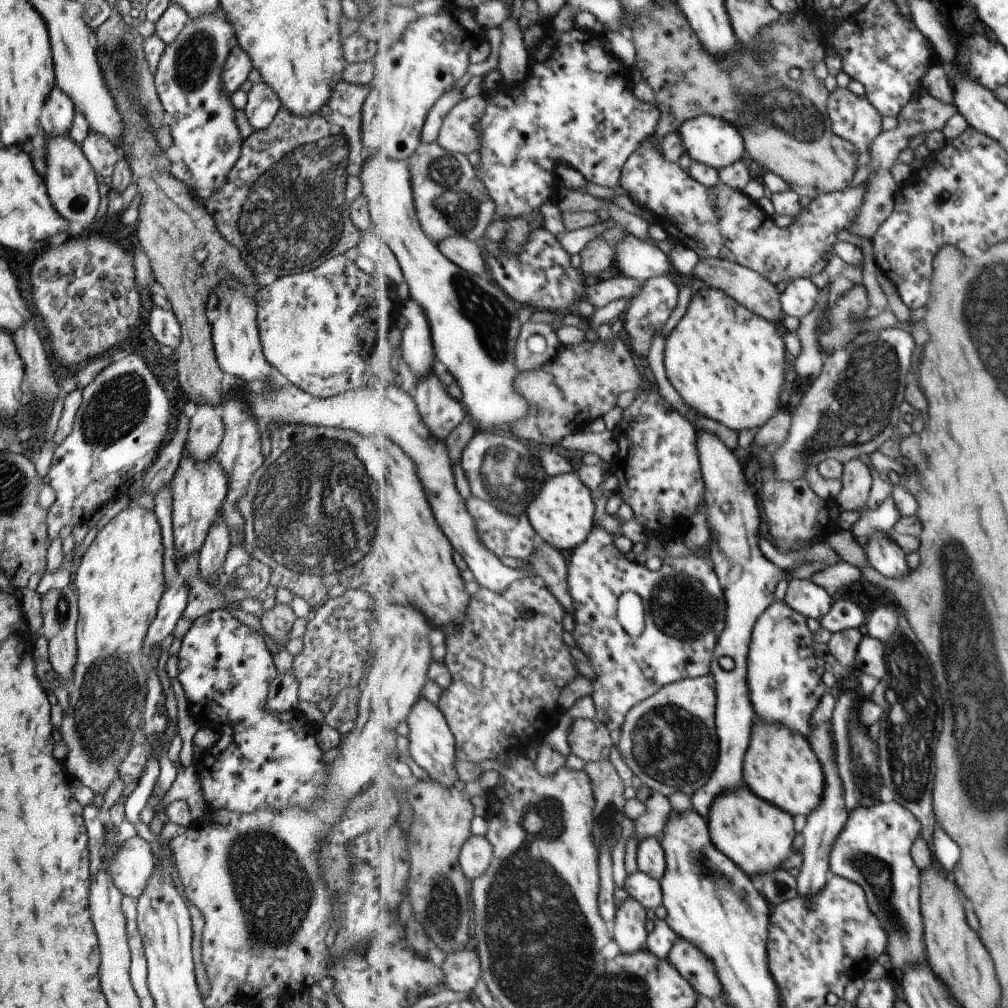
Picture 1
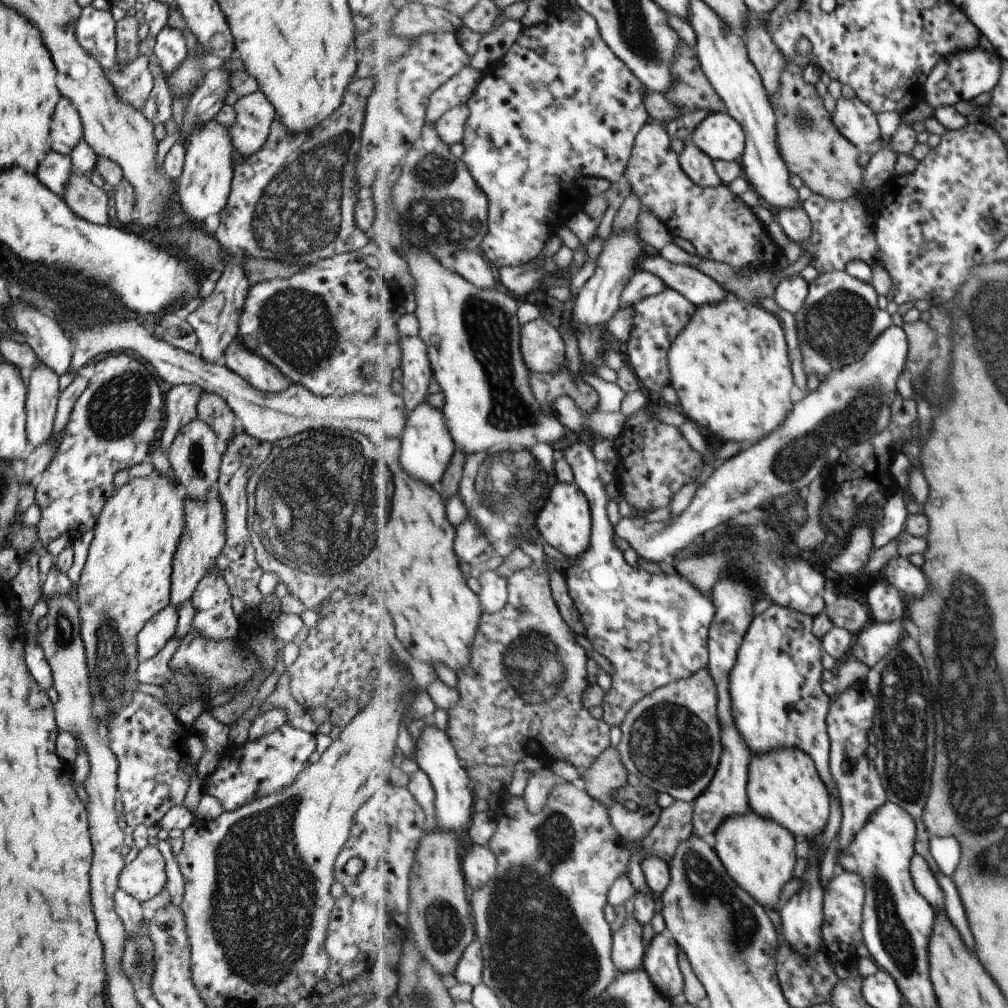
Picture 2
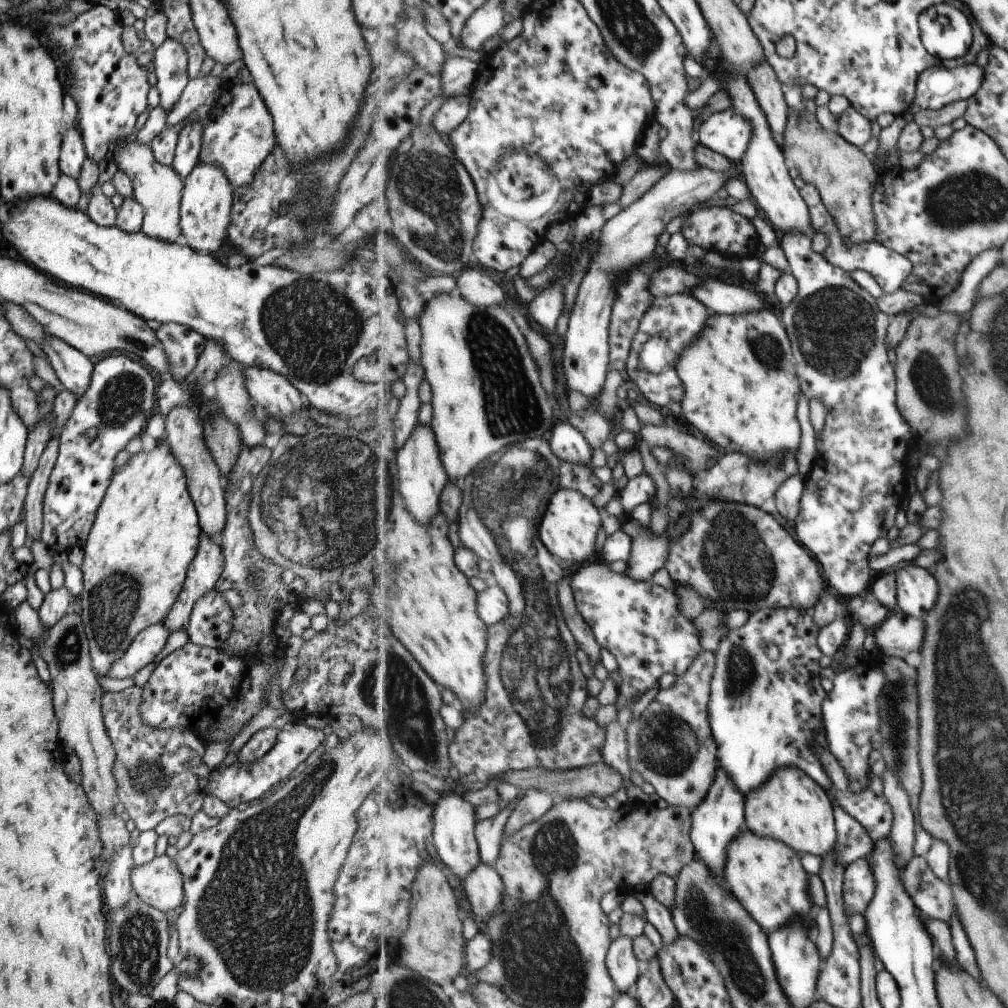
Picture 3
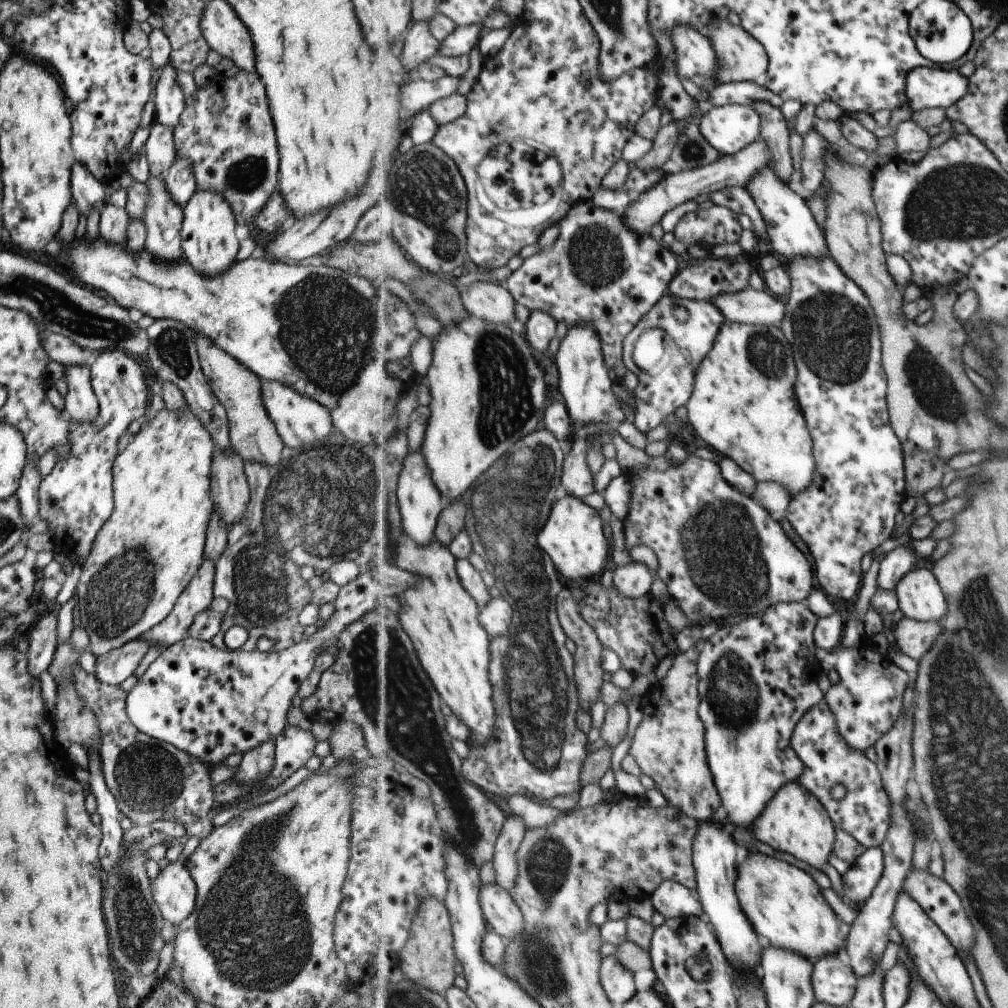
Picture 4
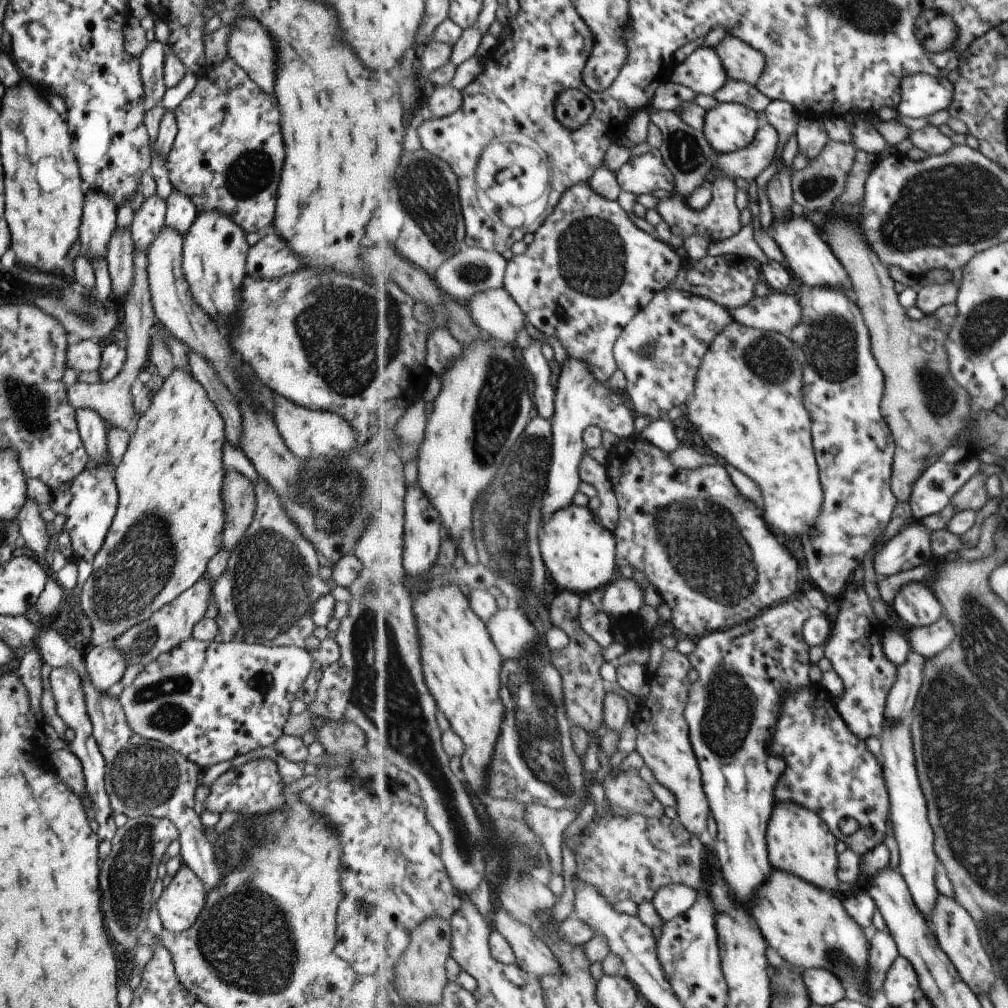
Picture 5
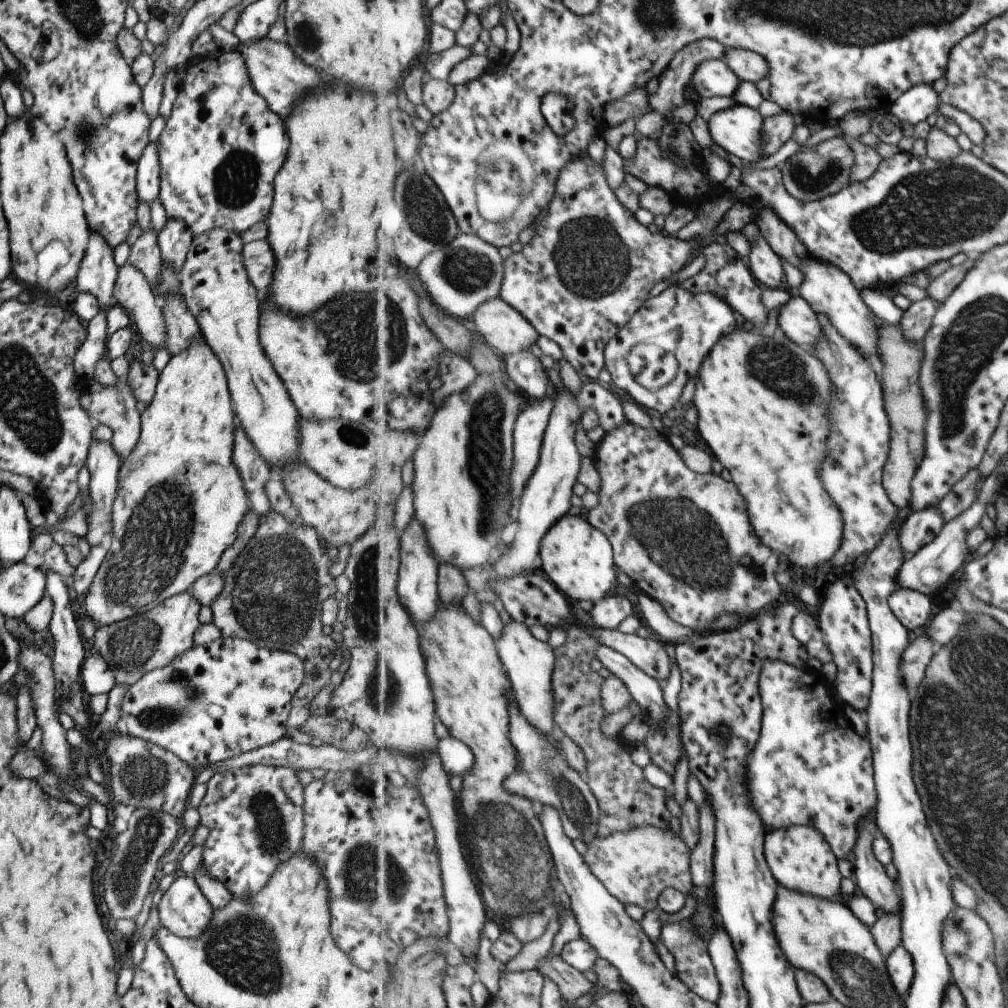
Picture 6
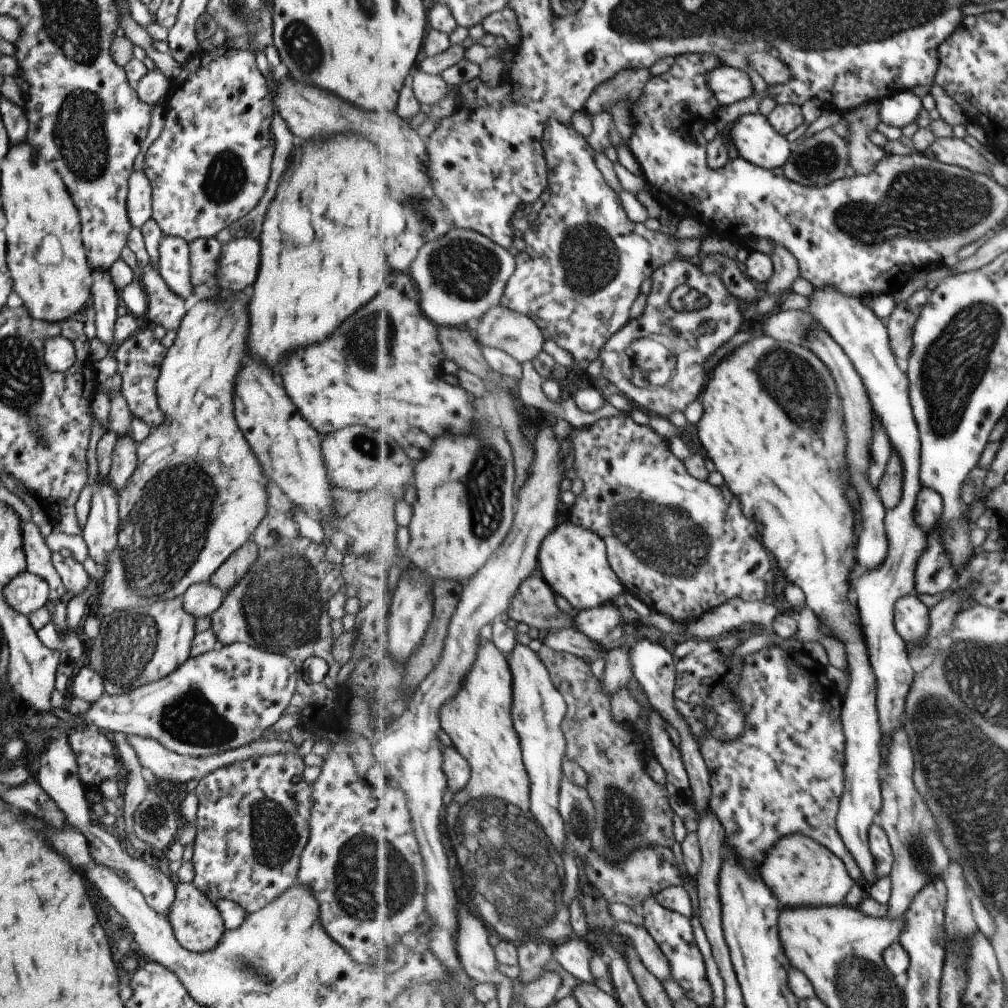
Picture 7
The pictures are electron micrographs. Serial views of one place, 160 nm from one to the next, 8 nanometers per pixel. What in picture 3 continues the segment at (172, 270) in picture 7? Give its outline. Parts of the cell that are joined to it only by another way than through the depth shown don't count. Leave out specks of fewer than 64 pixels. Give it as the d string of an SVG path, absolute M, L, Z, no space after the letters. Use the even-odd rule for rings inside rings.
M203 121L189 122L183 125L177 133L174 146L174 157L170 166L181 178L185 178L200 154L201 133Z

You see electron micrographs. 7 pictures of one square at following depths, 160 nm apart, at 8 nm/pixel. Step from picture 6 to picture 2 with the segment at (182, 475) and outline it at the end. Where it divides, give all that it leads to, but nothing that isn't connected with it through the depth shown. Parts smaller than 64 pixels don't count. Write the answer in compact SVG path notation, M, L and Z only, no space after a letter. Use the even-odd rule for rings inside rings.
M154 471L145 478L128 480L105 501L94 524L93 537L76 582L79 634L88 670L88 690L92 696L92 717L96 725L108 724L112 715L121 709L137 691L136 636L143 625L169 604L170 572L173 553L184 530L184 499L175 494L173 478L161 478Z

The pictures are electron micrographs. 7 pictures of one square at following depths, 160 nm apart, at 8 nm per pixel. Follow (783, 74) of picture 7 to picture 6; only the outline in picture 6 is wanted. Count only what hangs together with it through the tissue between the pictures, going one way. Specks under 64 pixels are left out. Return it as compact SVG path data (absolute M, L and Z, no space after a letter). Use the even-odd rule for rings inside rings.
M740 48L725 50L724 58L742 81L758 83L770 73L770 64L758 52Z

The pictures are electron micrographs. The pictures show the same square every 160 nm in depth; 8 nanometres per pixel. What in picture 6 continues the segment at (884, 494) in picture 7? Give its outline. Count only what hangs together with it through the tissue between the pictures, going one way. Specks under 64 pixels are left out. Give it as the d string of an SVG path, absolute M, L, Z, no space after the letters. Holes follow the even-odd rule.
M879 324L880 328L880 360L883 368L880 370L884 385L884 399L890 423L892 424L892 448L888 463L884 468L884 487L889 498L900 508L910 507L912 503L912 482L916 478L917 469L926 455L926 422L928 421L928 408L920 383L920 372L925 358L925 347L922 340L911 340L905 336L899 325Z

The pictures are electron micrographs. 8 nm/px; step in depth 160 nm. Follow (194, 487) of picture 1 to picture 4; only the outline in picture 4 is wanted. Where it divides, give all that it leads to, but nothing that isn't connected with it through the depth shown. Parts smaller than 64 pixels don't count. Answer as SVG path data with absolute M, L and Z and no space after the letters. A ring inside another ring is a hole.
M203 558L195 574L177 597L171 612L141 637L149 641L150 646L165 648L189 636L189 628L194 616L209 607L213 583L214 562Z

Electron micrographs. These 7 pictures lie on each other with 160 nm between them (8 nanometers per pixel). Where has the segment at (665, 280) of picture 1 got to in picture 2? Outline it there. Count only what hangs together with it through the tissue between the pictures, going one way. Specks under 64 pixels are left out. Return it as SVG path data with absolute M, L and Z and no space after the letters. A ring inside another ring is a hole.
M671 287L663 289L656 295L648 296L645 300L632 306L632 308L635 309L636 315L632 318L632 338L628 340L624 358L629 362L631 368L636 372L636 375L641 377L645 389L655 391L659 394L665 386L670 386L670 364L668 356L672 342L693 318L697 307L698 306L694 302L691 302L684 294L677 292L677 290Z

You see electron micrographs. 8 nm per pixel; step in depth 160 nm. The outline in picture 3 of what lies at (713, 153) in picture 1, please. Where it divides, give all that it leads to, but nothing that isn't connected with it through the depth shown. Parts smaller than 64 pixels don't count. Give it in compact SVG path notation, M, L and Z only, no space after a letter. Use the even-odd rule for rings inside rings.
M732 106L729 110L707 117L699 125L696 139L699 144L721 153L729 160L743 161L753 129L751 121Z

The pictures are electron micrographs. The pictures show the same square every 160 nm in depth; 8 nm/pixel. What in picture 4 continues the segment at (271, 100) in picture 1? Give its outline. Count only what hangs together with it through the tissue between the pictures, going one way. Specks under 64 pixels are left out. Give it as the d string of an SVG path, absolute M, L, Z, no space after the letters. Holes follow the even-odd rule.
M239 71L232 77L215 74L206 86L194 88L185 96L179 120L171 130L175 156L189 159L196 184L195 191L219 193L234 214L236 224L248 224L262 211L268 196L277 188L277 146L263 86L252 71Z

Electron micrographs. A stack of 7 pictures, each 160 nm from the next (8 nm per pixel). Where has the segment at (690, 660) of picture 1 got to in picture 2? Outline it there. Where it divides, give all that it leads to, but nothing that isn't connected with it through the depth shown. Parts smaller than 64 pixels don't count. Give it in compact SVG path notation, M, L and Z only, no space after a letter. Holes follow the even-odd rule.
M576 441L563 452L567 462L574 470L576 483L592 503L593 532L592 546L584 554L573 558L564 566L569 592L582 616L586 638L594 650L611 663L611 686L602 702L604 720L611 726L621 726L628 712L641 699L658 688L681 679L690 679L710 664L709 637L712 624L716 620L717 607L713 593L698 591L694 584L681 573L664 567L659 574L653 574L637 566L627 564L622 548L616 543L614 524L609 522L607 504L609 496L601 480L602 463L593 456L591 448L584 442Z

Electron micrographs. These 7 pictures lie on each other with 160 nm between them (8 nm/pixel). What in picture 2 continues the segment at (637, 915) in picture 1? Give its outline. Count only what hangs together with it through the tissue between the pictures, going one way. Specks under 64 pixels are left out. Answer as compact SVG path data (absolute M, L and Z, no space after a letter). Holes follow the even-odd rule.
M627 914L623 926L614 933L612 948L612 957L620 972L636 971L643 967L646 949L643 925L634 914Z

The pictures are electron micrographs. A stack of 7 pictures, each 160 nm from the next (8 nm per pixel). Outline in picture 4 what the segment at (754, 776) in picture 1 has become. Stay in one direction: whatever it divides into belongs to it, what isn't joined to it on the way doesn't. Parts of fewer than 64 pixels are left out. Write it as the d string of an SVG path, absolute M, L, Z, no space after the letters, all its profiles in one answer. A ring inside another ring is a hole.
M797 780L781 787L755 822L754 836L775 850L787 852L809 866L820 869L831 859L836 844L836 825L828 808Z

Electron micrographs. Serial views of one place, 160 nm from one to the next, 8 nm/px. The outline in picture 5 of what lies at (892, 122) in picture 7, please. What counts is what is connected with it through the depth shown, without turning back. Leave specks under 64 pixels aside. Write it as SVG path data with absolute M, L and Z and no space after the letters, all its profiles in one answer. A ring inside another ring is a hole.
M917 73L901 83L902 101L897 110L901 116L930 117L948 109L954 99L954 84L942 76Z

